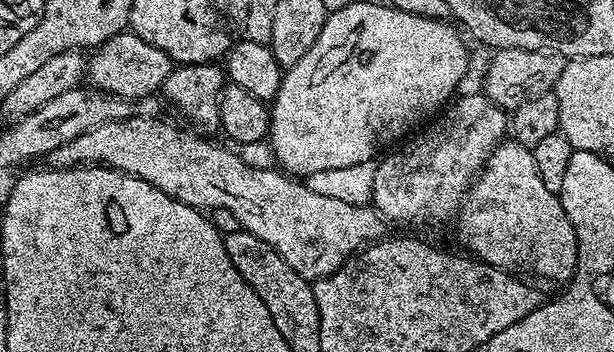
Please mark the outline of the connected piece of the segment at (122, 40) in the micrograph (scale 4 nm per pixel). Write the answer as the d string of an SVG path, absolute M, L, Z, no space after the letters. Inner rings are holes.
M125 30L110 38L91 53L86 64L86 80L97 92L108 92L127 100L140 101L147 96L156 96L170 78L174 62L158 46L150 46L135 32Z

